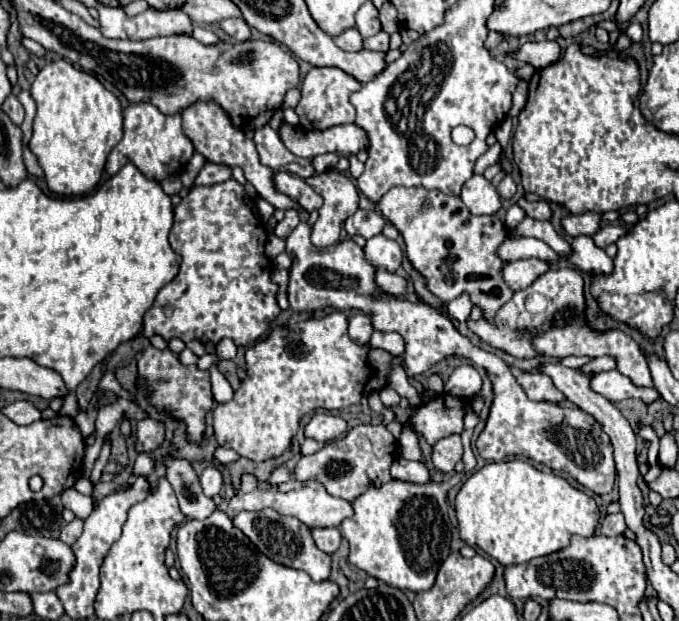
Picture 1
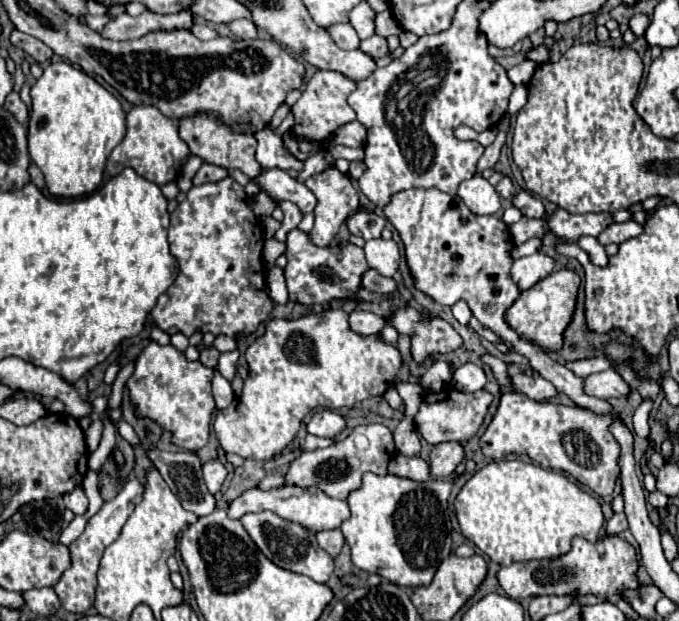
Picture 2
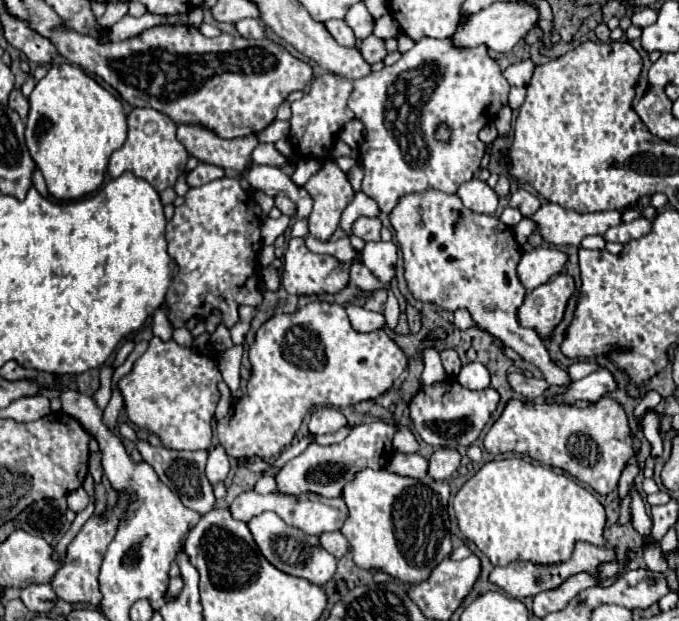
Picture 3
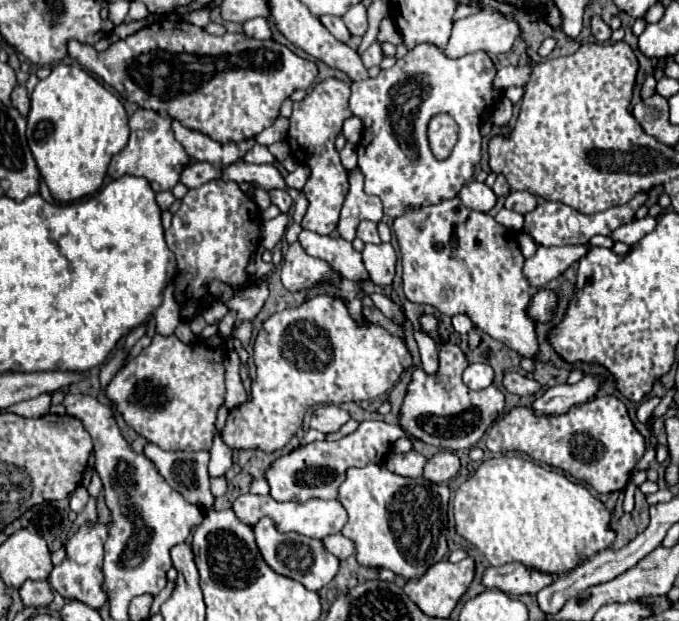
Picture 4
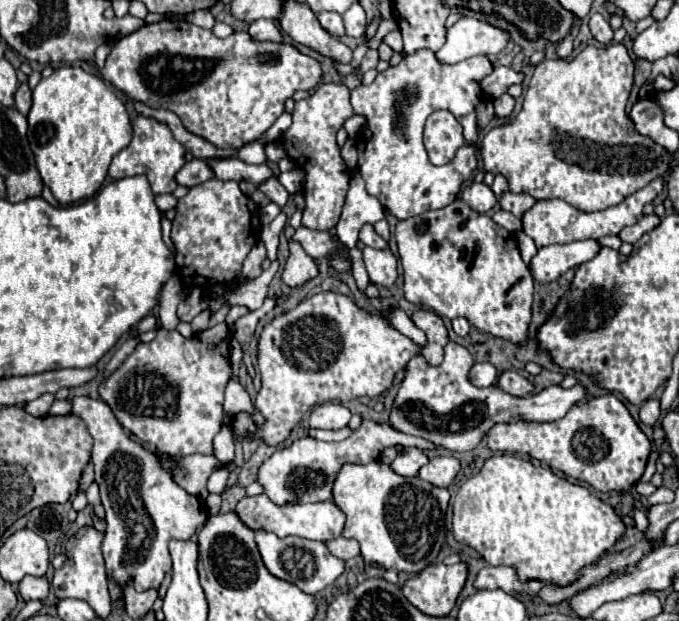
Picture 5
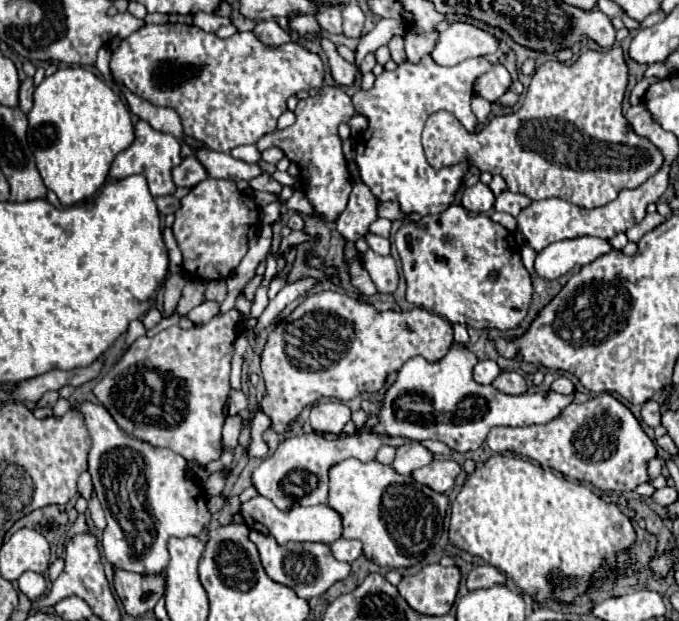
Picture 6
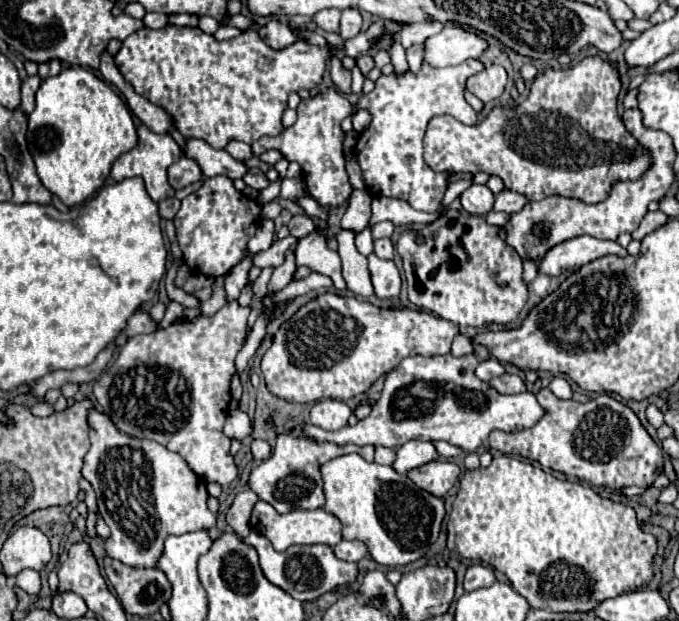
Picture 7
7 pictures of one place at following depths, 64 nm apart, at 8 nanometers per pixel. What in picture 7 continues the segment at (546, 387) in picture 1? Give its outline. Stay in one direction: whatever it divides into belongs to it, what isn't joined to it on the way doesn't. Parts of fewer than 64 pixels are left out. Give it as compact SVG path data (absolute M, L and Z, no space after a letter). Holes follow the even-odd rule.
M502 374L498 378L492 378L490 386L496 388L500 394L520 394L526 390L524 380L516 374Z

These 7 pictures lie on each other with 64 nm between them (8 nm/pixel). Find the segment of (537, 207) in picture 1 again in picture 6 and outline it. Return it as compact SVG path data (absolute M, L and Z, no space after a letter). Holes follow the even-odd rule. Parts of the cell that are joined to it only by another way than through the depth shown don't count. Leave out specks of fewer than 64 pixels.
M504 190L504 192L496 198L494 208L500 210L500 212L508 212L508 214L512 214L512 216L518 216L520 210L524 210L524 208L530 206L530 204L532 204L532 200L530 200L528 196L524 196L524 194L514 194L514 192L510 192L510 190Z

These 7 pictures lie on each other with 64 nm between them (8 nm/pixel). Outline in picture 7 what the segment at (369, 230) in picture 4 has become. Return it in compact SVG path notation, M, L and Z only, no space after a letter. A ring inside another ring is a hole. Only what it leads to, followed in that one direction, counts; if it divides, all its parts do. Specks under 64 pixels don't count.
M380 238L380 240L374 240L374 254L376 254L378 258L392 260L392 258L394 258L394 246L392 246L390 238Z

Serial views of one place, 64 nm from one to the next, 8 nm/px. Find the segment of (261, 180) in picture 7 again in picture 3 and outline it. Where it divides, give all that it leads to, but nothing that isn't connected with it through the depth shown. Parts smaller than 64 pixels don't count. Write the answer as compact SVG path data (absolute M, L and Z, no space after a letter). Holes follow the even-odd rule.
M278 196L274 202L276 202L276 208L280 208L282 214L286 214L286 216L290 216L290 218L296 216L296 206L292 204L292 200L288 200L288 198L284 198L284 196Z

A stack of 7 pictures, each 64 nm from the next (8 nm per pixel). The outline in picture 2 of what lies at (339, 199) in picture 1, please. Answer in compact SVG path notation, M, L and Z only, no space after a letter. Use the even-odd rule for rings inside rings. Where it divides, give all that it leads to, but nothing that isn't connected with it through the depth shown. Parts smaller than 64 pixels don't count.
M334 166L326 168L326 170L320 172L318 176L310 176L304 184L306 184L306 186L314 192L314 196L318 198L318 206L316 206L316 210L314 210L316 222L314 222L314 228L312 228L312 232L310 232L310 238L312 238L312 242L314 242L316 246L330 246L332 240L334 240L336 234L338 234L340 224L346 222L346 218L350 218L350 216L358 210L358 206L360 206L360 202L358 202L358 190L354 188L352 180L350 180L346 174L342 174L338 168L334 168Z

